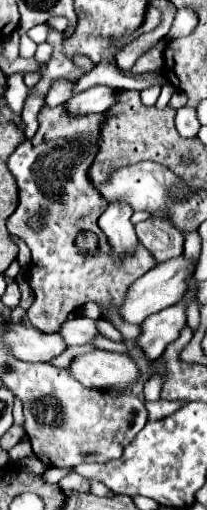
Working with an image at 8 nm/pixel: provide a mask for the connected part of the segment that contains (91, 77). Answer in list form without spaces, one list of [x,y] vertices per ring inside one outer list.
[[[101,61],[91,73],[87,73],[85,77],[79,79],[79,83],[75,85],[75,95],[95,83],[105,83],[105,85],[111,85],[111,87],[119,87],[119,89],[135,89],[135,91],[143,91],[151,85],[157,85],[157,77],[159,73],[143,73],[141,79],[131,79],[131,77],[125,77],[117,71],[117,65],[115,61]]]

